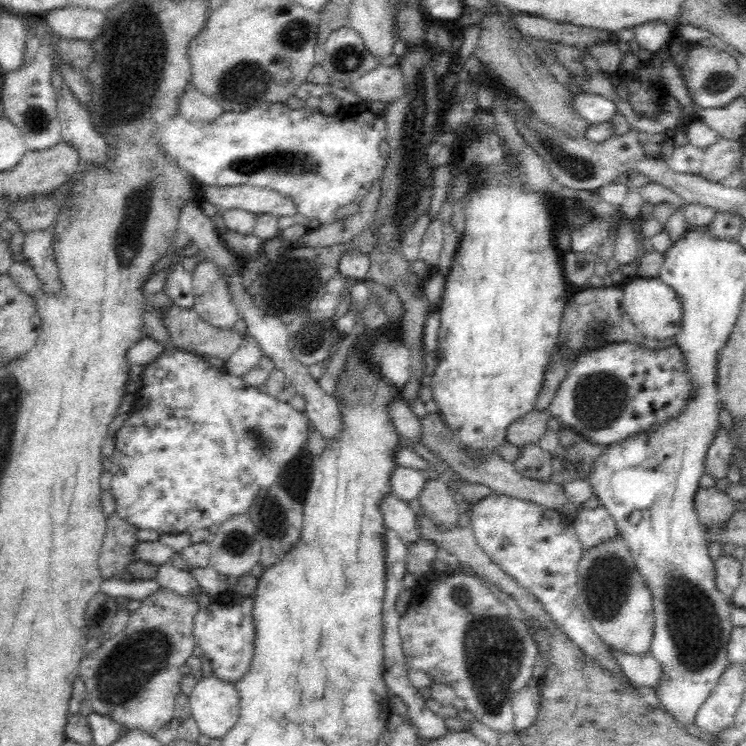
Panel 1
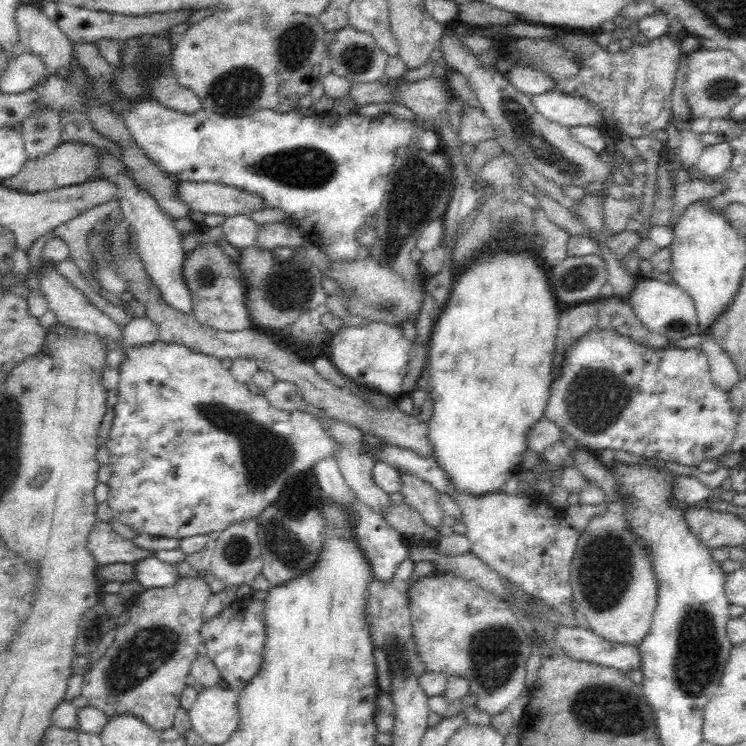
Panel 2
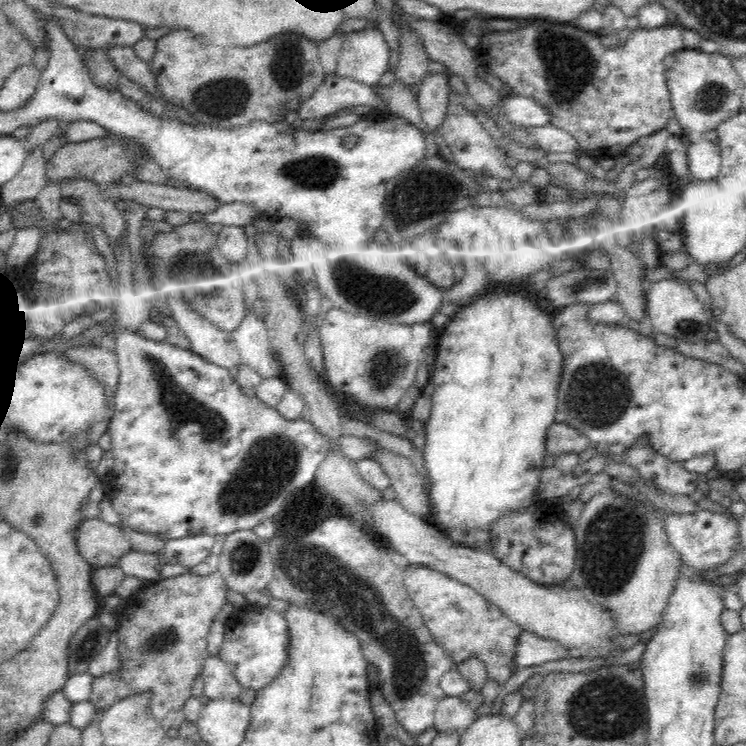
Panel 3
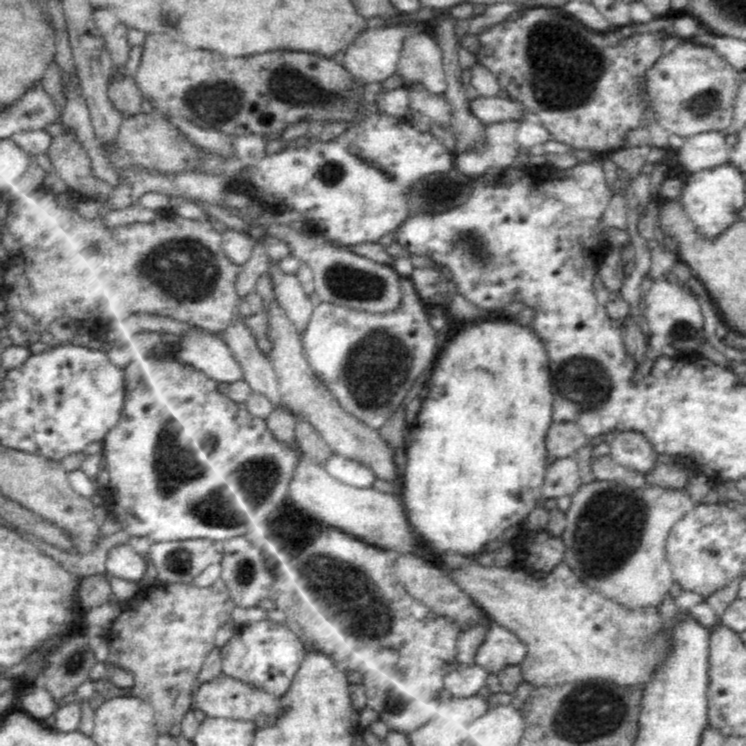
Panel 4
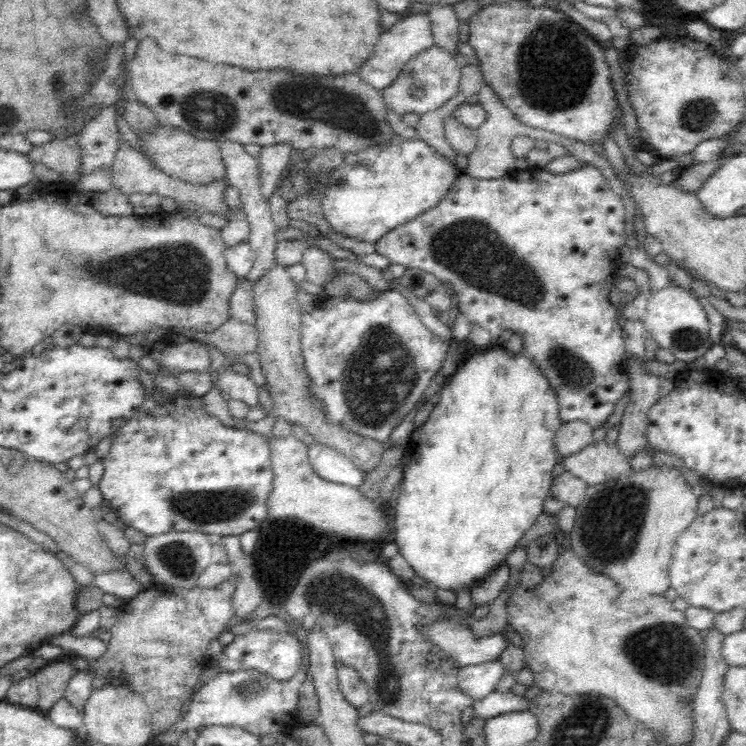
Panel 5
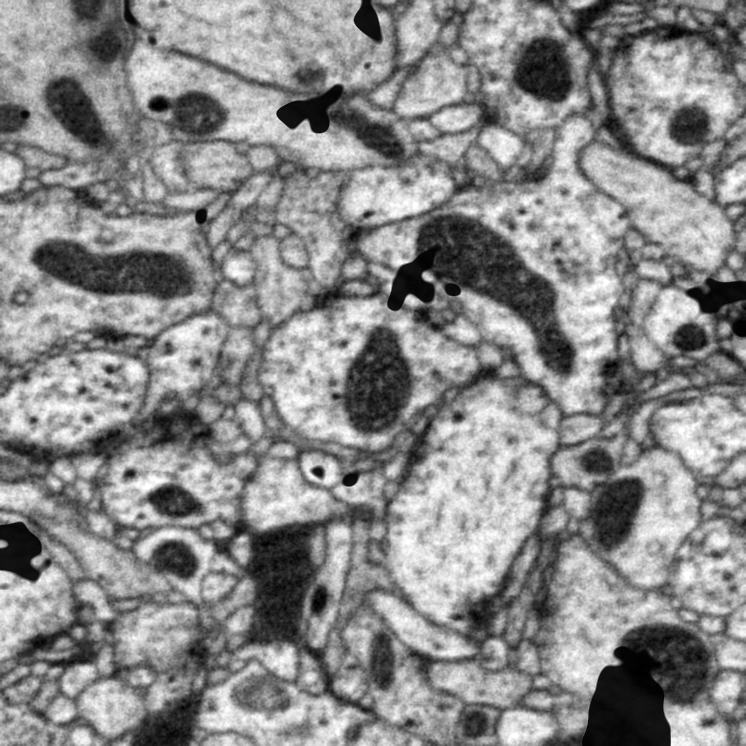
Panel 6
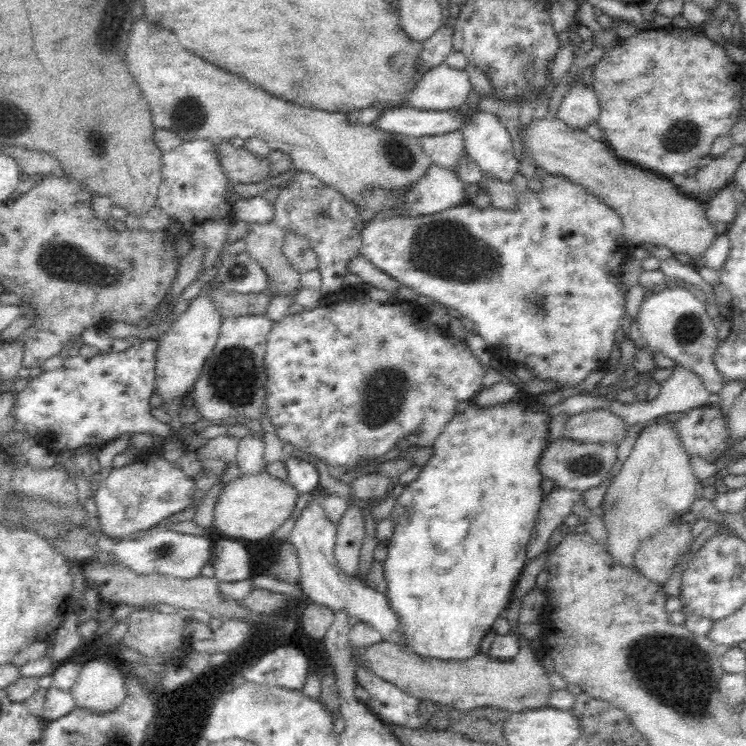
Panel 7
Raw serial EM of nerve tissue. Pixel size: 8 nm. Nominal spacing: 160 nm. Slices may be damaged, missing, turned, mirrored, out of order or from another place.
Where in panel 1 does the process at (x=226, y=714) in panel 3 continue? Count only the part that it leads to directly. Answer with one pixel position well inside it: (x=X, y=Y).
(x=215, y=704)

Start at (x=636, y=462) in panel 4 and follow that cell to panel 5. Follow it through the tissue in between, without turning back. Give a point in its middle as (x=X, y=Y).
(x=647, y=390)

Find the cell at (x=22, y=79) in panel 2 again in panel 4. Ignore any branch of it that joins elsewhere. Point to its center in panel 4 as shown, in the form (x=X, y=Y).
(x=35, y=110)

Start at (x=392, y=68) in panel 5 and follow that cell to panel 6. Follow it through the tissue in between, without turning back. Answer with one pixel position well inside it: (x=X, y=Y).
(x=418, y=29)

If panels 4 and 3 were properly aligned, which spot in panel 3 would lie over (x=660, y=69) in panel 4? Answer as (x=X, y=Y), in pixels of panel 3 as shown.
(x=657, y=73)

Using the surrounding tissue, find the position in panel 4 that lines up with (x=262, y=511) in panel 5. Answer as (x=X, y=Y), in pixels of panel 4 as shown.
(x=257, y=510)

